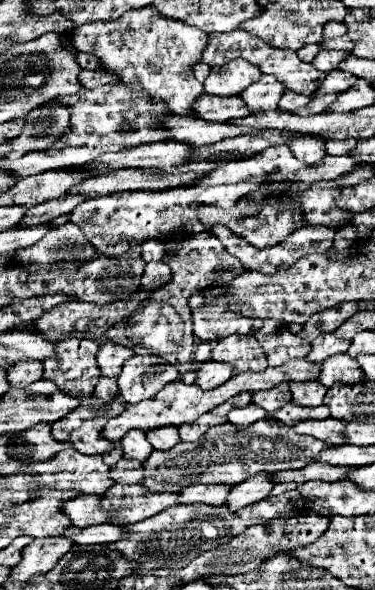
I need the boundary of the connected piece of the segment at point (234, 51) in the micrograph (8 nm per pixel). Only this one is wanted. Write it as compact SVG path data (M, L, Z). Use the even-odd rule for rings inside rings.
M235 29L231 33L211 33L209 35L207 49L203 51L203 63L215 67L215 65L225 65L227 61L231 61L235 57L241 57L241 59L257 65L263 73L269 73L269 75L277 77L287 89L291 89L295 93L303 93L303 95L313 95L325 79L323 71L317 71L311 63L303 63L297 57L295 51L291 51L291 49L271 49L267 43L263 43L255 35L249 35L245 29Z

